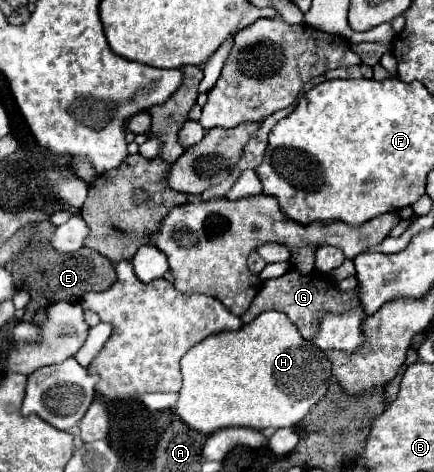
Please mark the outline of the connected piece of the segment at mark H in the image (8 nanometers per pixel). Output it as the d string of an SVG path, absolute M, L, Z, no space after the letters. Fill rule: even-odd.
M263 312L241 330L225 330L207 336L183 356L181 372L183 386L173 410L185 424L203 434L213 434L227 426L245 426L255 430L265 430L269 426L295 426L305 418L309 408L319 402L331 382L331 362L325 352L305 340L283 312Z

